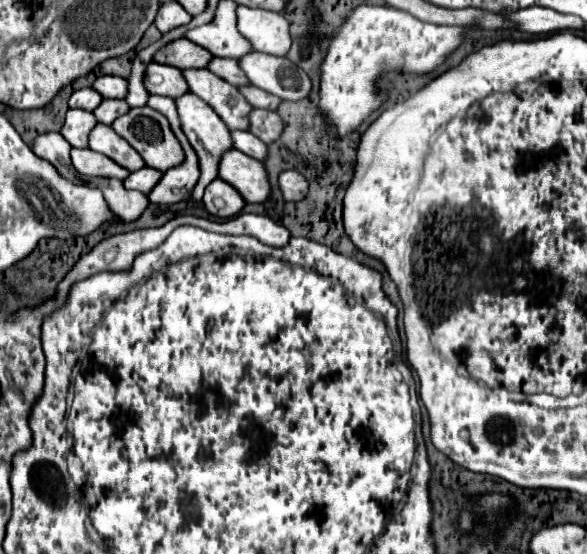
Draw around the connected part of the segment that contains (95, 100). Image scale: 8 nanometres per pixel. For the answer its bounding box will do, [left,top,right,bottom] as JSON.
[70,87,102,111]

